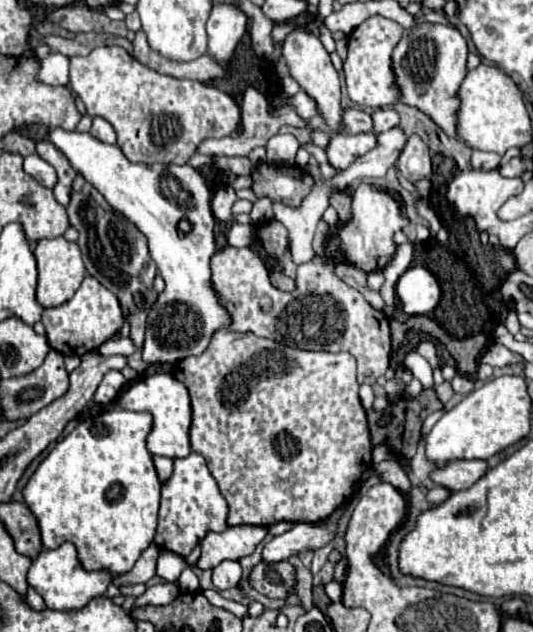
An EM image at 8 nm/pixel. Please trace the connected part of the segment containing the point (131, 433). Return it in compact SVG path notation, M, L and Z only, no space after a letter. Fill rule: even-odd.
M113 408L93 420L81 422L67 438L57 442L23 490L25 504L39 522L45 548L57 548L61 542L73 542L85 570L125 574L135 566L141 552L153 542L157 528L161 482L153 466L153 456L145 444L151 428L153 416L149 416L149 412Z

